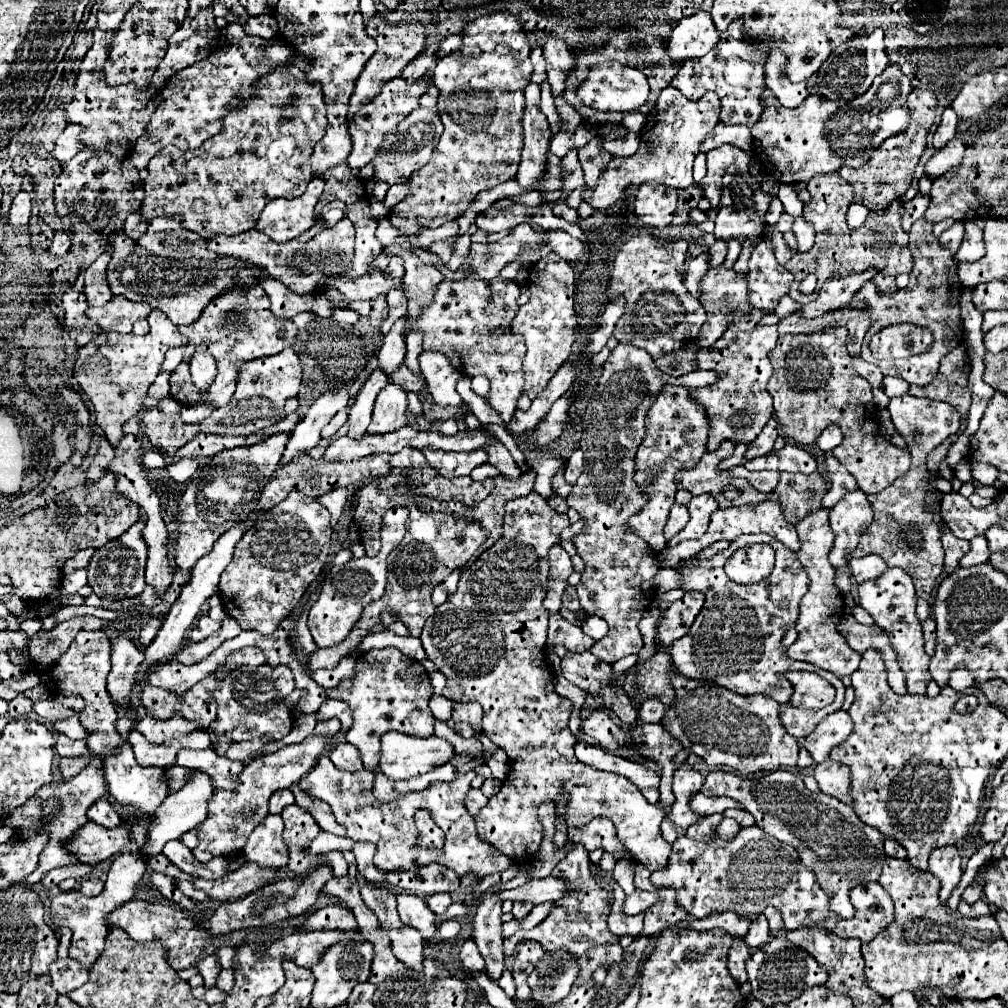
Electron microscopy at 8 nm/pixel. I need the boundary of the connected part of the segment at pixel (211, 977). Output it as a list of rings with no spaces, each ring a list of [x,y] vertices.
[[[209,954],[209,956],[205,956],[203,960],[197,962],[197,970],[205,978],[205,986],[215,986],[215,980],[217,980],[217,976],[221,972],[221,966],[217,964],[217,958]]]

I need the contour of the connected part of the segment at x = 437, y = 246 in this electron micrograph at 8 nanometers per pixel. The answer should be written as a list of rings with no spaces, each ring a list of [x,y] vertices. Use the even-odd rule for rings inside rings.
[[[453,238],[453,240],[445,240],[445,242],[435,242],[435,244],[431,244],[431,246],[429,246],[429,250],[431,250],[431,252],[435,252],[435,254],[439,254],[439,256],[441,256],[441,260],[443,260],[443,262],[447,262],[447,260],[449,260],[449,256],[451,256],[451,248],[453,248],[455,240],[457,240],[457,238]]]

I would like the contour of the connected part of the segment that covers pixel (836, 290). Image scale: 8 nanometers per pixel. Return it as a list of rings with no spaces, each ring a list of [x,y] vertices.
[[[867,270],[861,274],[849,274],[849,276],[835,276],[825,280],[825,284],[819,290],[817,300],[803,304],[795,316],[803,316],[803,318],[819,318],[821,314],[825,314],[827,310],[833,310],[835,306],[845,306],[851,300],[851,294],[855,294],[855,290],[859,290],[859,286],[863,286],[867,280],[871,280],[877,274],[877,270]]]

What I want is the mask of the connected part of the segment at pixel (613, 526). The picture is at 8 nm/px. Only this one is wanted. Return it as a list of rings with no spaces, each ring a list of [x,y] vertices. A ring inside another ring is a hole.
[[[619,344],[603,364],[601,378],[597,378],[593,392],[581,392],[581,396],[571,402],[563,438],[549,444],[557,452],[581,448],[587,460],[599,460],[599,478],[579,478],[567,496],[567,504],[587,520],[587,526],[573,542],[577,554],[585,562],[585,572],[577,584],[577,596],[587,614],[597,614],[609,624],[607,636],[591,648],[591,654],[607,664],[641,650],[643,636],[637,624],[657,594],[653,590],[653,576],[659,572],[657,552],[625,526],[627,520],[647,504],[647,494],[633,482],[635,454],[645,436],[647,412],[665,384],[703,388],[719,378],[715,370],[693,370],[679,378],[669,376],[655,366],[645,350],[633,344]]]

